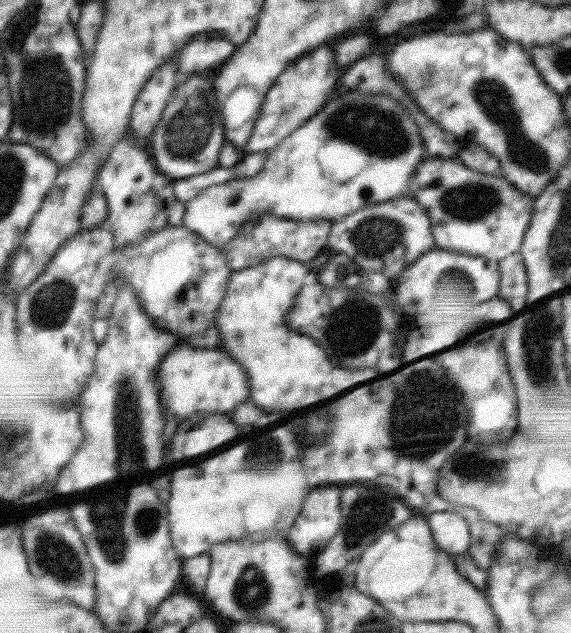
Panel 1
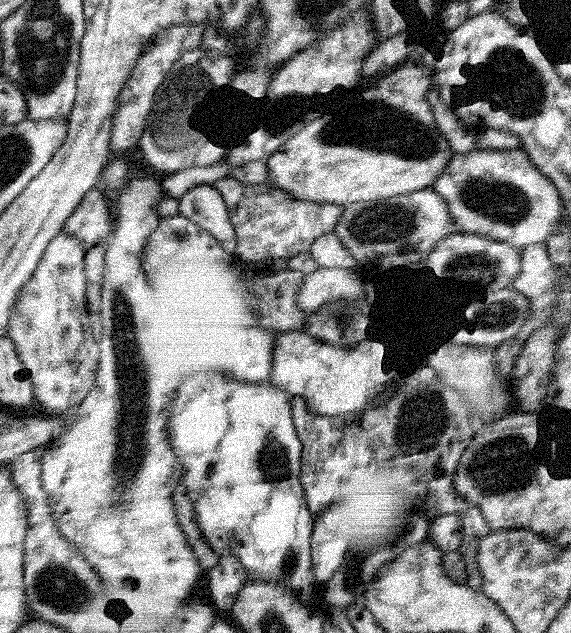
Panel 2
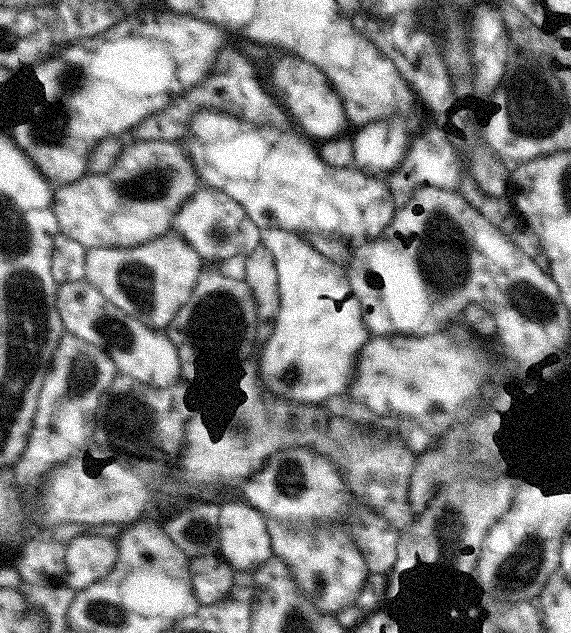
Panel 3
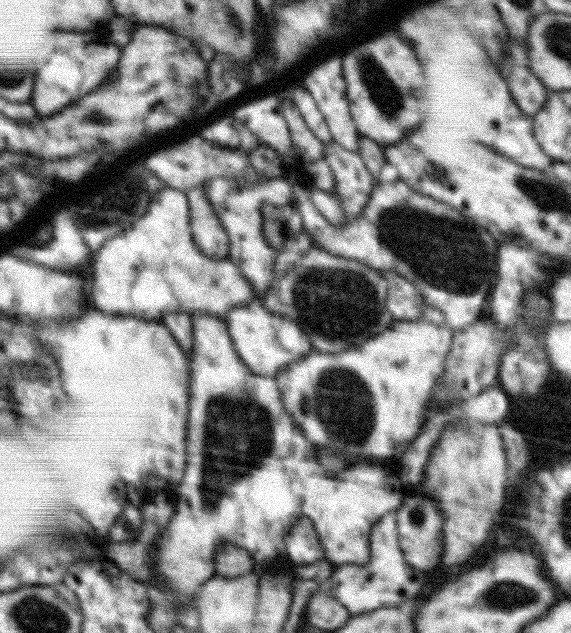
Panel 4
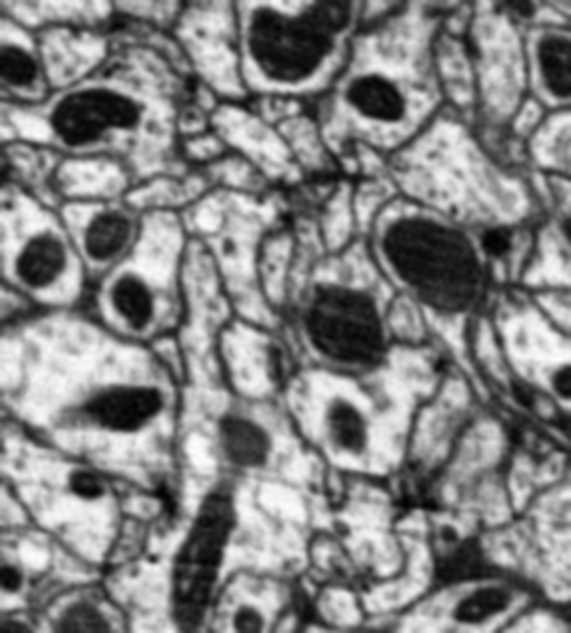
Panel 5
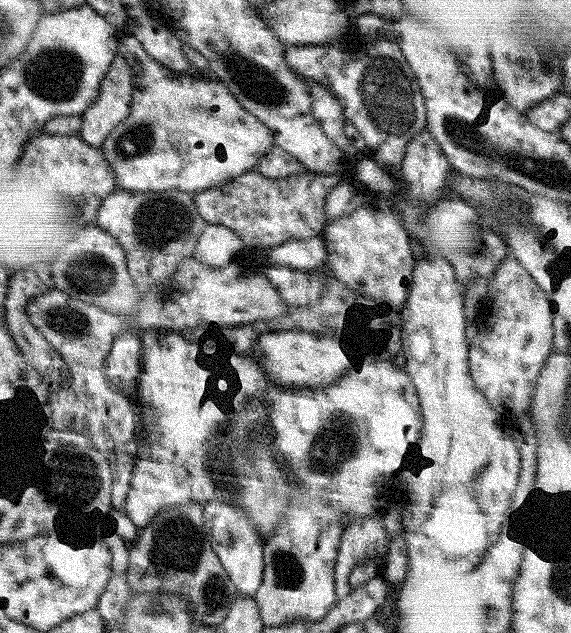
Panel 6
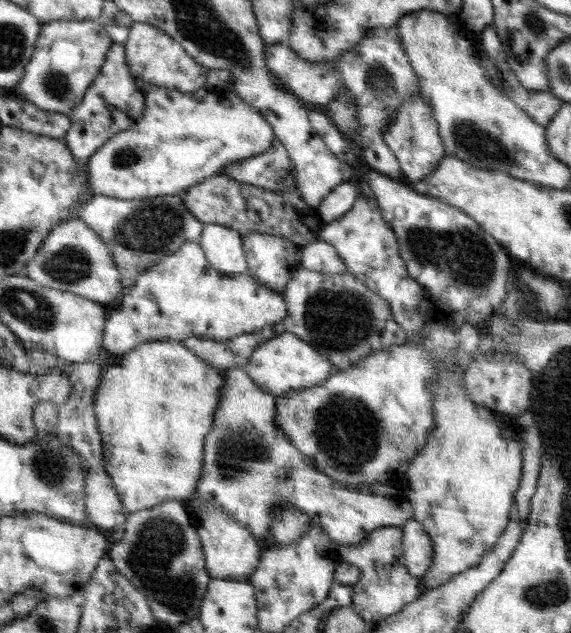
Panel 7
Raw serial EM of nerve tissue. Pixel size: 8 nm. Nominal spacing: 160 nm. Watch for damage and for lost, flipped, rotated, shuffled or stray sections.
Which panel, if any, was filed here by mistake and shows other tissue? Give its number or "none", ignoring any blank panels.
none

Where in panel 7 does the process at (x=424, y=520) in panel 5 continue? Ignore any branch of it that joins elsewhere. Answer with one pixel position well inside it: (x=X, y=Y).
(x=384, y=588)

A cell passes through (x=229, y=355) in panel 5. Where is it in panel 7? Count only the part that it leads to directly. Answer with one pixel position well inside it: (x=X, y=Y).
(x=285, y=363)

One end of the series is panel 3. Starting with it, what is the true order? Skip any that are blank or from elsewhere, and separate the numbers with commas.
3, 1, 2, 6, 7, 4, 5

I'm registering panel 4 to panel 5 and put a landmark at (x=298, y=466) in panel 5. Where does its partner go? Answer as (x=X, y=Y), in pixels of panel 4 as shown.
(x=289, y=447)

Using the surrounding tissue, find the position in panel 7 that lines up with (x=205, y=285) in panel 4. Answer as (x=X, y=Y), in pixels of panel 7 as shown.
(x=216, y=313)

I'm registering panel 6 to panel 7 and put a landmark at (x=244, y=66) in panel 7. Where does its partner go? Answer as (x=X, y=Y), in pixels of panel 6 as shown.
(x=242, y=66)

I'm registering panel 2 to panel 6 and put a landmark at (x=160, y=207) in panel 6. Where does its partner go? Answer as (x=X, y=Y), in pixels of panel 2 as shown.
(x=403, y=212)

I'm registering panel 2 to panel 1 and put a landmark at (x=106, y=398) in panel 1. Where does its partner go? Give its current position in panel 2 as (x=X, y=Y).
(x=108, y=390)

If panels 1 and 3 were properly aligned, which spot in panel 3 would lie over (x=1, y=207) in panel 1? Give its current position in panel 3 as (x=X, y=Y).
(x=569, y=204)

